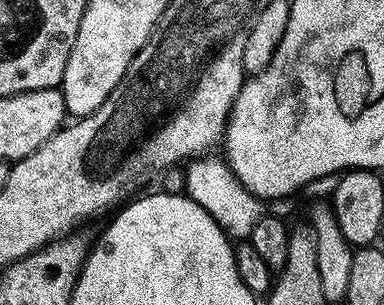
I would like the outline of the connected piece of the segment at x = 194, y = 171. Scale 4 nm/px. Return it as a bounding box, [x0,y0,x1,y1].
[184,154,294,239]

